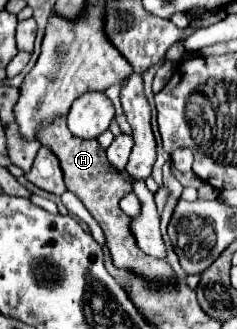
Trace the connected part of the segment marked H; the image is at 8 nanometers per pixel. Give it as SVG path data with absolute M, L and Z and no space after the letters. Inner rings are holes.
M65 116L55 118L49 126L45 126L45 130L37 134L37 140L41 142L41 146L45 144L59 158L67 190L77 194L79 200L85 204L85 208L91 212L91 216L99 222L107 238L107 248L111 250L115 266L129 268L147 280L161 280L161 282L173 280L175 274L167 262L161 262L159 258L149 258L147 254L141 254L141 250L137 248L137 242L131 234L131 218L119 208L119 200L131 192L131 178L129 174L119 172L113 166L109 166L105 150L99 146L99 142L73 136L67 128Z

